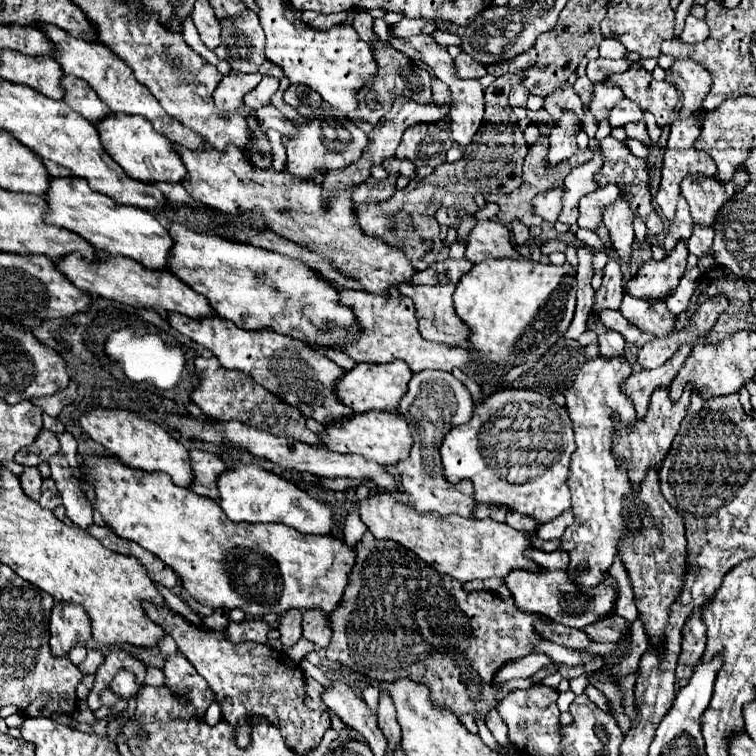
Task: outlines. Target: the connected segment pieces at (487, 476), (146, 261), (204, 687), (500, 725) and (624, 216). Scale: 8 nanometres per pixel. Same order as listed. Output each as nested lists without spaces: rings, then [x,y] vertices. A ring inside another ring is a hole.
[[[520,387],[500,389],[494,395],[486,397],[482,405],[474,409],[472,419],[464,425],[454,427],[444,437],[440,447],[446,479],[450,479],[452,483],[460,479],[472,479],[478,503],[504,505],[508,509],[532,515],[542,523],[558,517],[564,509],[570,507],[570,491],[566,479],[572,453],[572,419],[568,417],[566,407],[556,405],[548,395]]]
[[[54,177],[46,201],[50,205],[50,213],[46,215],[48,223],[78,233],[80,237],[88,239],[88,243],[98,251],[136,259],[150,269],[166,269],[174,241],[168,229],[154,215],[132,205],[118,205],[110,197],[90,189],[86,179],[78,177]]]
[[[176,651],[174,655],[166,657],[162,671],[166,675],[166,687],[192,699],[194,707],[200,711],[200,715],[204,715],[208,705],[214,701],[214,691],[210,691],[208,683],[194,671],[194,667],[190,667],[188,659]]]
[[[496,709],[490,713],[490,717],[486,717],[486,725],[488,725],[490,733],[494,735],[494,739],[496,739],[502,747],[508,747],[508,749],[514,749],[516,753],[520,753],[520,749],[510,741],[510,737],[508,737],[508,727],[504,725],[504,721],[500,719],[500,715],[498,715]]]
[[[616,199],[612,205],[604,209],[604,225],[610,233],[612,245],[620,259],[628,261],[630,257],[630,245],[634,241],[634,229],[632,229],[632,211],[626,199]]]

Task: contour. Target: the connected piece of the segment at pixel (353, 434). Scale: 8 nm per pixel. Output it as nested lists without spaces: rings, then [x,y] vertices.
[[[368,411],[368,413],[356,413],[346,423],[326,425],[324,435],[320,435],[322,443],[336,451],[336,453],[358,453],[368,461],[376,461],[384,467],[396,465],[400,459],[408,457],[408,451],[412,447],[412,429],[404,421],[400,413],[384,413],[384,411]]]

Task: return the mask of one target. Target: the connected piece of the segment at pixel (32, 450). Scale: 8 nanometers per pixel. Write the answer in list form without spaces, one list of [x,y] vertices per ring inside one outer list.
[[[42,429],[34,443],[30,443],[28,447],[22,447],[14,455],[14,461],[20,465],[32,465],[34,467],[38,463],[44,463],[50,455],[54,455],[58,451],[58,447],[60,447],[60,443],[58,443],[56,435],[48,429]]]

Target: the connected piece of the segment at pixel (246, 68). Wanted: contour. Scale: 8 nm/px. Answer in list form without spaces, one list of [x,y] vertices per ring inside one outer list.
[[[252,9],[242,11],[236,19],[220,19],[222,43],[214,49],[218,59],[230,63],[234,71],[256,73],[266,61],[264,31]]]

